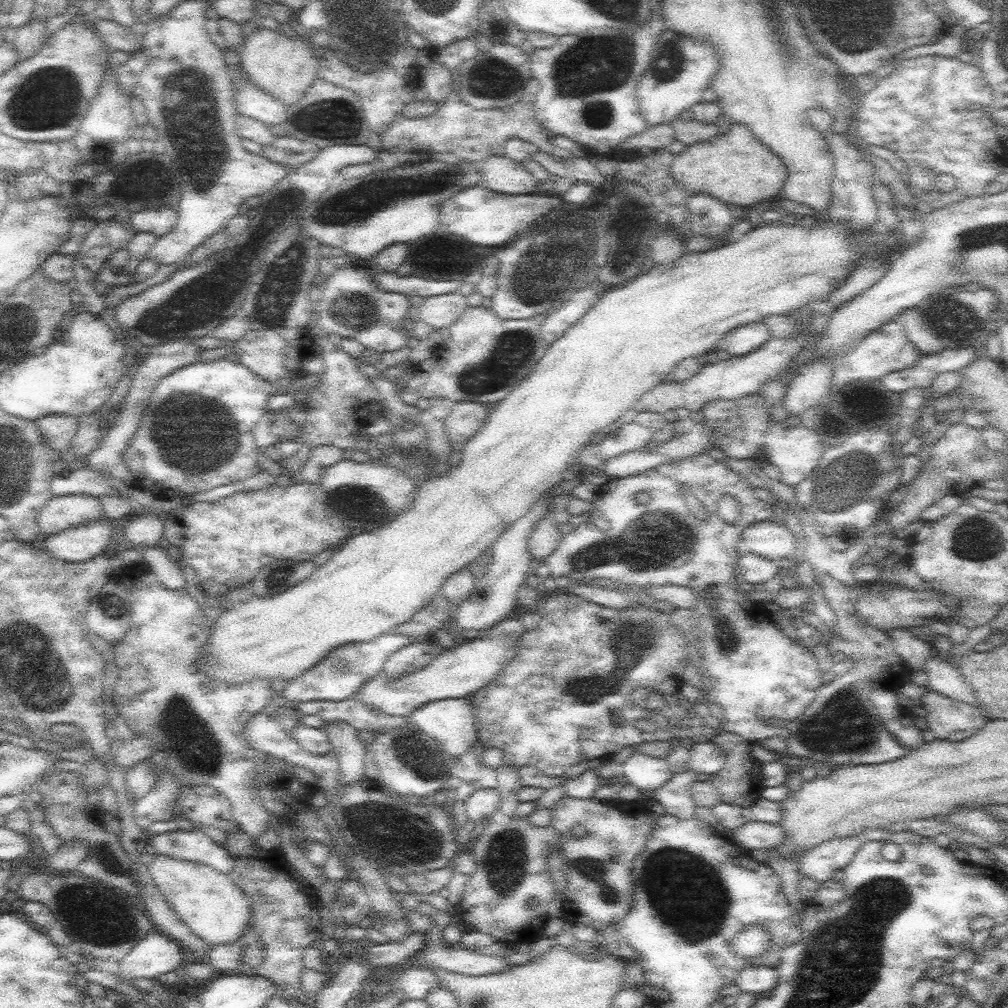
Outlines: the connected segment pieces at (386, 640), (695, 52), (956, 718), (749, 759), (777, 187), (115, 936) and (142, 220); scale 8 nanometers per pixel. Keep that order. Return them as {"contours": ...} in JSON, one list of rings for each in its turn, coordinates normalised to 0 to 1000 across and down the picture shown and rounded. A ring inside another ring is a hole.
{"contours":[[[[385,626],[365,637],[342,639],[331,646],[327,646],[307,666],[290,674],[280,688],[288,697],[294,699],[311,694],[343,694],[353,689],[361,682],[361,679],[365,678],[365,675],[380,666],[388,649],[407,638],[408,635],[404,631]]],[[[667,30],[653,37],[645,67],[637,74],[631,90],[636,112],[644,125],[663,123],[679,109],[698,100],[696,93],[714,69],[714,53],[710,52],[703,40],[688,40]]],[[[921,683],[914,692],[920,705],[917,709],[929,733],[952,736],[968,728],[981,715],[970,700],[961,696],[944,694]]],[[[715,726],[704,731],[708,738],[718,743],[720,756],[718,762],[709,769],[705,769],[703,775],[712,782],[715,788],[715,795],[722,798],[729,798],[737,801],[744,801],[755,791],[757,779],[756,763],[757,757],[746,749],[743,734],[727,726]]],[[[738,122],[726,124],[722,131],[680,147],[667,160],[665,171],[682,192],[701,190],[726,206],[747,207],[750,202],[772,193],[782,179],[782,168]]],[[[28,863],[20,871],[17,884],[20,895],[43,896],[89,951],[111,950],[113,954],[119,955],[131,940],[145,931],[151,921],[155,921],[138,892],[129,890],[105,875],[96,875],[75,865],[55,869],[40,863]]],[[[161,202],[161,205],[134,211],[128,216],[128,219],[136,231],[152,230],[156,236],[159,236],[175,224],[177,215],[178,209],[171,205],[163,205]]]]}

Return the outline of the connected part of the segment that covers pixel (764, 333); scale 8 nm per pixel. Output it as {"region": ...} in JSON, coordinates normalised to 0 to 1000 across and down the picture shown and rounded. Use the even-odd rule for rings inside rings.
{"region":[[[756,317],[729,325],[709,343],[709,347],[719,347],[725,353],[738,353],[752,347],[766,333],[762,322]]]}

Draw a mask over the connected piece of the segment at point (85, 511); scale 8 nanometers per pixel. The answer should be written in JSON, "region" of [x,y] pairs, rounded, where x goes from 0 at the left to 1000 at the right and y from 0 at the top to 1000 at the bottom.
{"region":[[[88,490],[53,492],[38,511],[40,534],[56,531],[66,524],[90,519],[103,513],[97,492]]]}

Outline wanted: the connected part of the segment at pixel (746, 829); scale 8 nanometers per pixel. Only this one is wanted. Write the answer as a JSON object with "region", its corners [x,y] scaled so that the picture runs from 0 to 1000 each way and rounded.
{"region":[[[741,815],[728,825],[725,825],[724,832],[736,841],[744,844],[760,844],[774,839],[780,831],[777,821],[772,816]]]}

